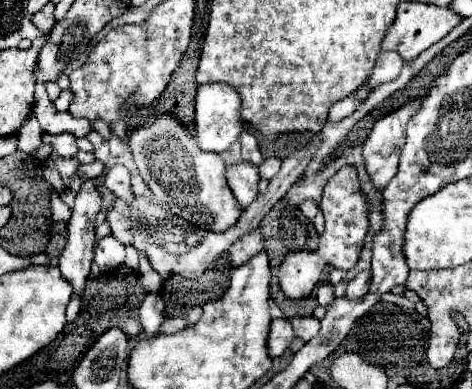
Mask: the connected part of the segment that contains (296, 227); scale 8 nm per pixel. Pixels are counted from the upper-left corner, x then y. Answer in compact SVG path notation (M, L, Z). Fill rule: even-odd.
M279 200L267 216L261 220L259 230L265 238L265 250L271 262L271 270L277 272L283 258L297 250L317 250L319 236L311 220L301 210L285 200ZM269 224L269 226L267 226Z

